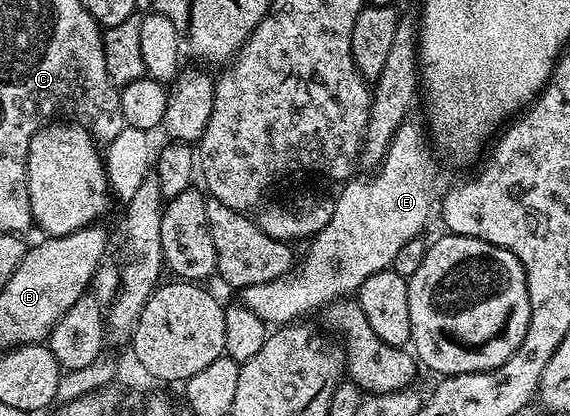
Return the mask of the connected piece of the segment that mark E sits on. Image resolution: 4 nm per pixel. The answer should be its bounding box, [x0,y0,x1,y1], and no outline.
[238,122,439,328]

